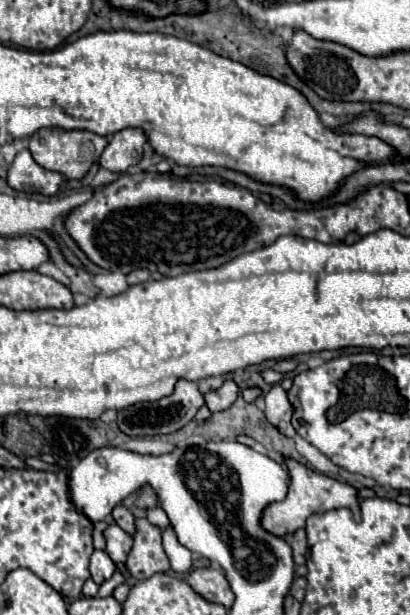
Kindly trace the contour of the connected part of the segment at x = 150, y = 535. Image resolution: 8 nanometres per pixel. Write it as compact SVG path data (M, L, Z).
M136 518L134 524L134 546L126 562L130 576L134 576L136 580L146 580L156 572L166 572L170 568L170 562L162 548L160 528L150 524L146 518Z

